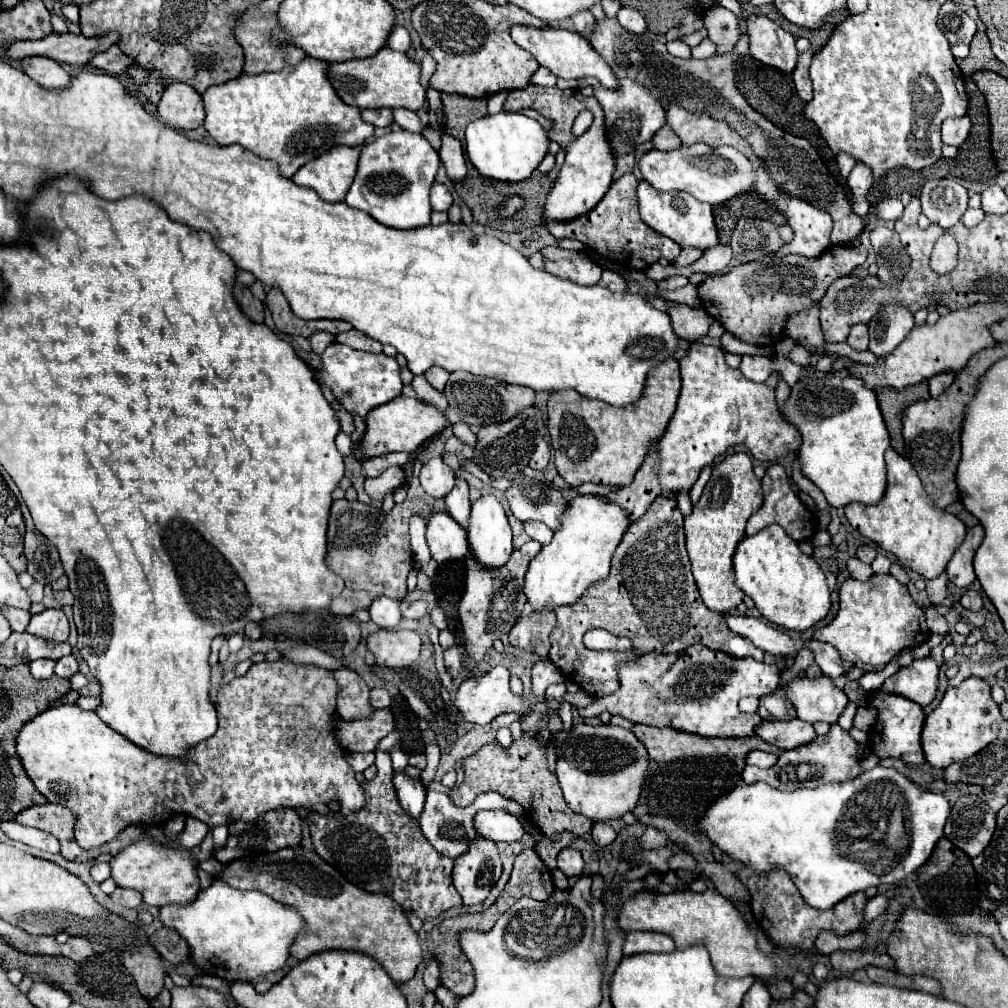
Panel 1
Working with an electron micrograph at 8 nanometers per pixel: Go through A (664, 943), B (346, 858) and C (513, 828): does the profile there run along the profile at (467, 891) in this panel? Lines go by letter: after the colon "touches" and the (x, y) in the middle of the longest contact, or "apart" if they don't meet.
A: apart
B: touches (454, 885)
C: touches (486, 837)

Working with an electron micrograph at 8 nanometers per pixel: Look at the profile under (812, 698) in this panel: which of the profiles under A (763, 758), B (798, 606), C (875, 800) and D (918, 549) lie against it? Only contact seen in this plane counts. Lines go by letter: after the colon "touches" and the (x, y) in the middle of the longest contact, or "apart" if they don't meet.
A: apart
B: apart
C: apart
D: apart

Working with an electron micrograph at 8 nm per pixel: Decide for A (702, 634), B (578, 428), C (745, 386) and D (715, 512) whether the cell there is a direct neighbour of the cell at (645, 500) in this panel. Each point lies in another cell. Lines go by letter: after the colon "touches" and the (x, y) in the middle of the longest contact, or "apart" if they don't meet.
A: touches (646, 509)
B: touches (641, 464)
C: touches (657, 467)
D: apart

